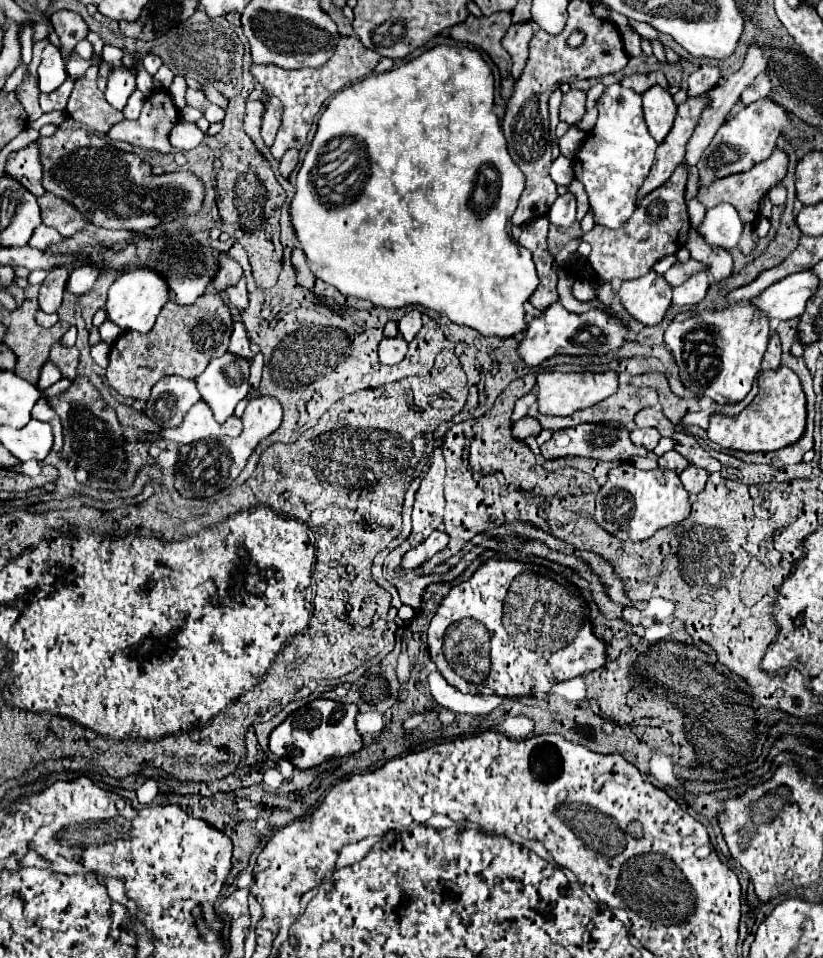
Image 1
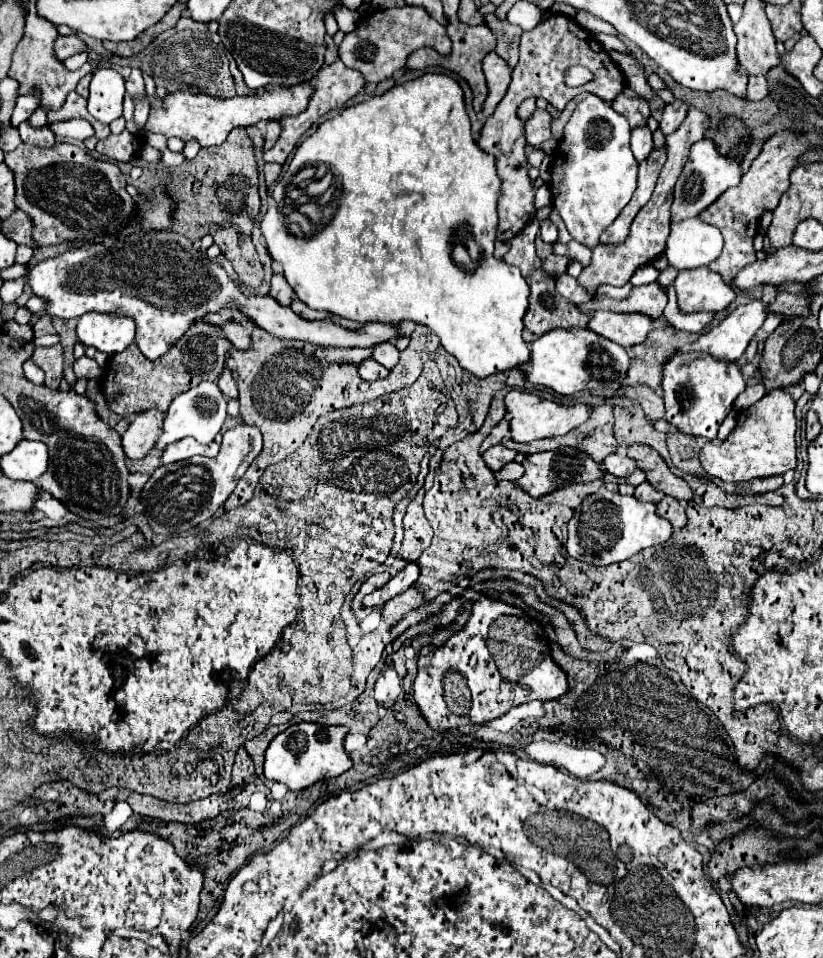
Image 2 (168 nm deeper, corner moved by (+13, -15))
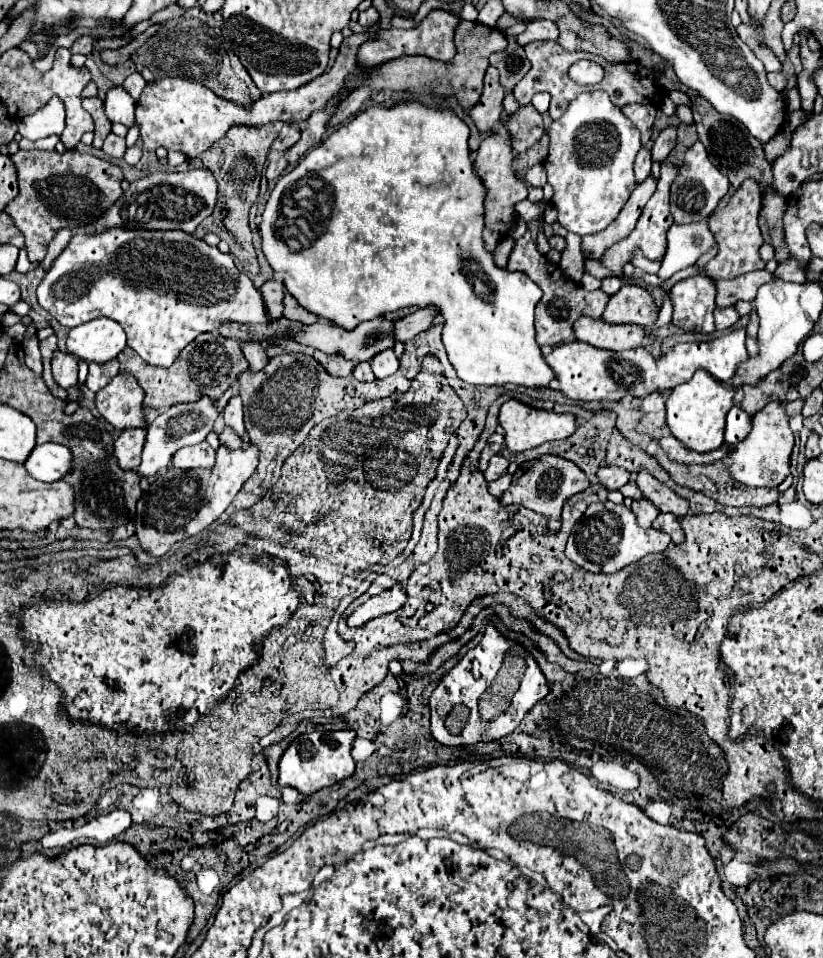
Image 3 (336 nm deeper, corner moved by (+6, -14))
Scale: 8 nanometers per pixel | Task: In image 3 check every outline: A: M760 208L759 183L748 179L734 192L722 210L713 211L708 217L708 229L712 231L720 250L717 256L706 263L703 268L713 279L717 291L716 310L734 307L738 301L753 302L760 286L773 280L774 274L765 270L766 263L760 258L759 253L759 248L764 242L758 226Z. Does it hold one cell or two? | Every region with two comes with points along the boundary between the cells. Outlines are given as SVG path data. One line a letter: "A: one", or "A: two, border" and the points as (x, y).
A: two, border (764, 269), (755, 269), (731, 279), (713, 279)

